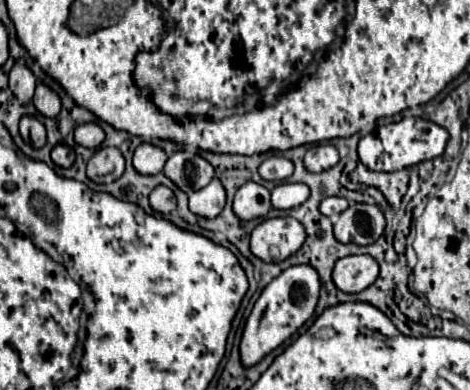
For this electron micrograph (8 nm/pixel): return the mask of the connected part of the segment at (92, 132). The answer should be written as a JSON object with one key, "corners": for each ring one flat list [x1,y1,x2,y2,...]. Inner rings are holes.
{"corners":[[84,123,84,125,78,125,76,131,74,131,74,141,82,147,88,147,88,149,96,149,102,145,104,141,104,131,96,125,96,123]]}

